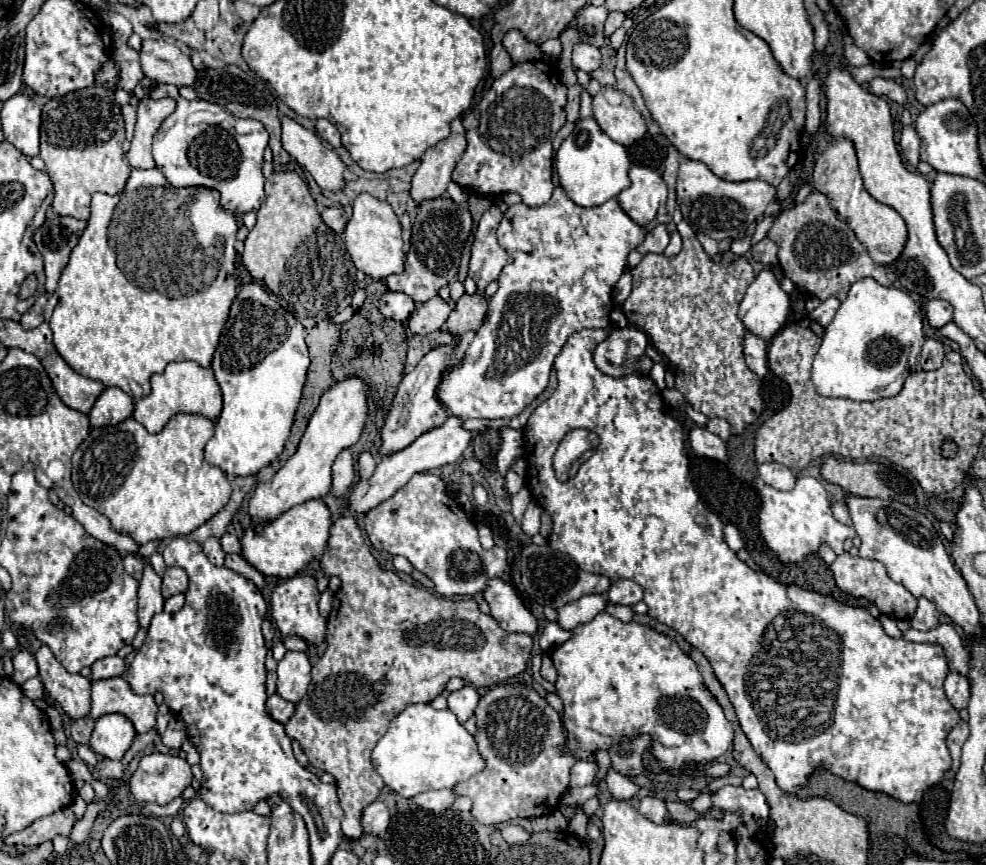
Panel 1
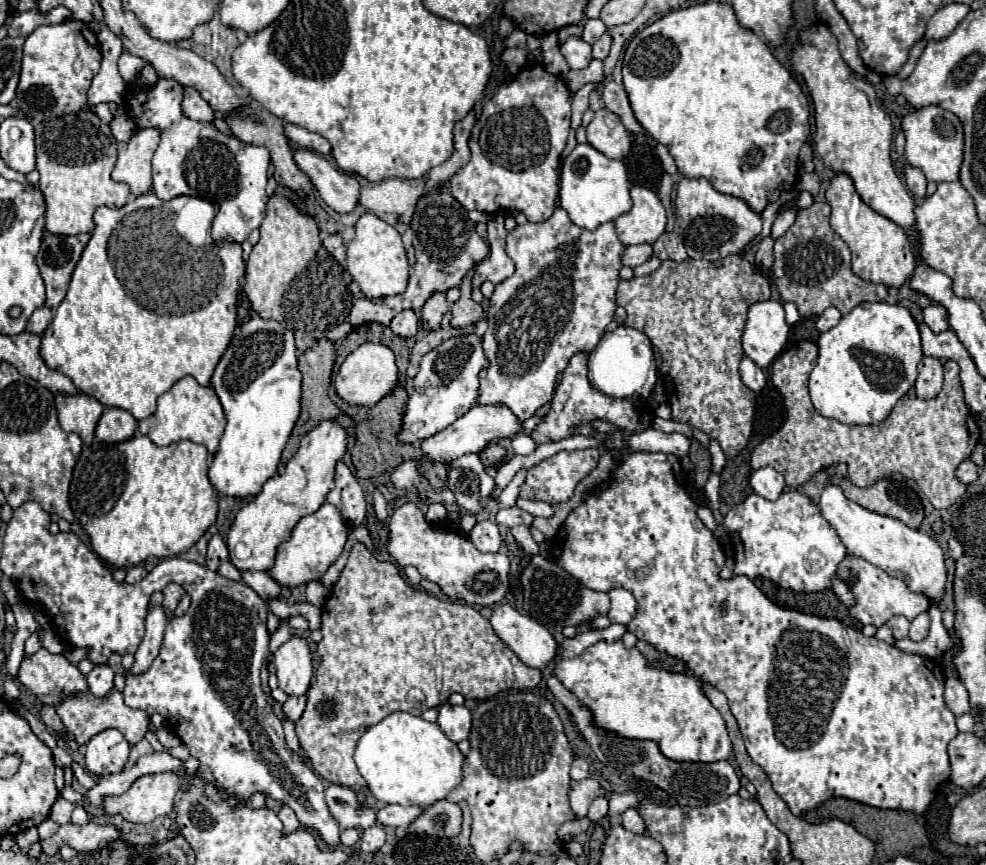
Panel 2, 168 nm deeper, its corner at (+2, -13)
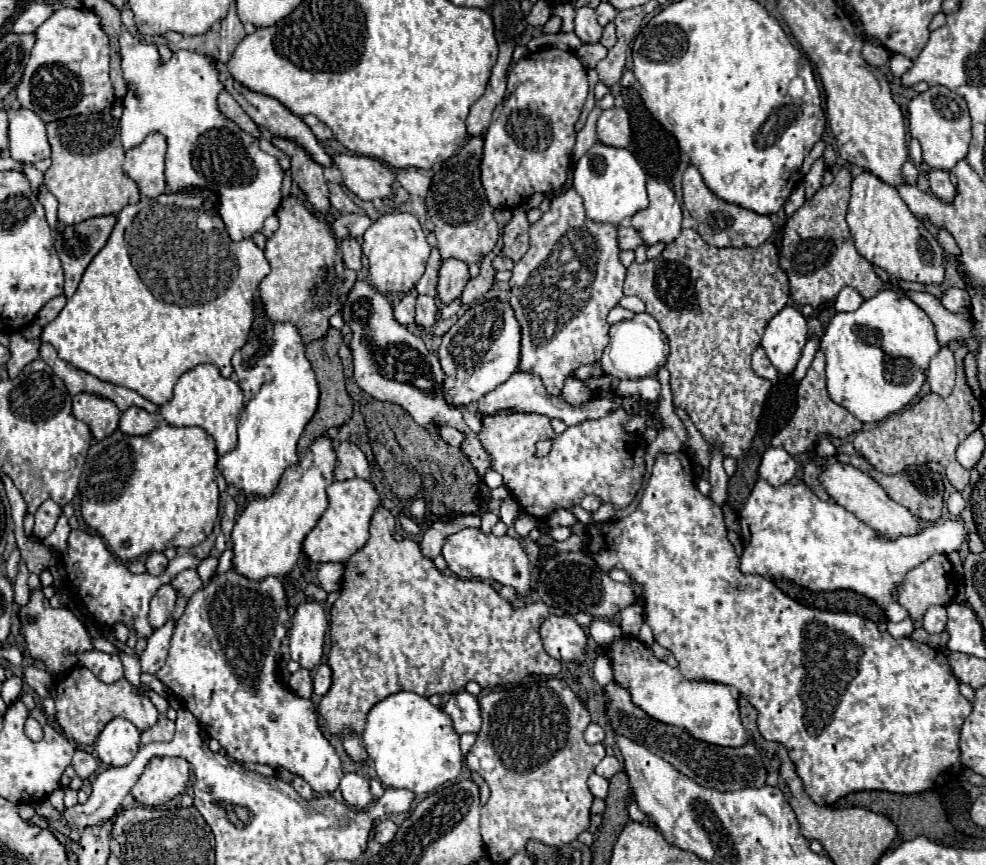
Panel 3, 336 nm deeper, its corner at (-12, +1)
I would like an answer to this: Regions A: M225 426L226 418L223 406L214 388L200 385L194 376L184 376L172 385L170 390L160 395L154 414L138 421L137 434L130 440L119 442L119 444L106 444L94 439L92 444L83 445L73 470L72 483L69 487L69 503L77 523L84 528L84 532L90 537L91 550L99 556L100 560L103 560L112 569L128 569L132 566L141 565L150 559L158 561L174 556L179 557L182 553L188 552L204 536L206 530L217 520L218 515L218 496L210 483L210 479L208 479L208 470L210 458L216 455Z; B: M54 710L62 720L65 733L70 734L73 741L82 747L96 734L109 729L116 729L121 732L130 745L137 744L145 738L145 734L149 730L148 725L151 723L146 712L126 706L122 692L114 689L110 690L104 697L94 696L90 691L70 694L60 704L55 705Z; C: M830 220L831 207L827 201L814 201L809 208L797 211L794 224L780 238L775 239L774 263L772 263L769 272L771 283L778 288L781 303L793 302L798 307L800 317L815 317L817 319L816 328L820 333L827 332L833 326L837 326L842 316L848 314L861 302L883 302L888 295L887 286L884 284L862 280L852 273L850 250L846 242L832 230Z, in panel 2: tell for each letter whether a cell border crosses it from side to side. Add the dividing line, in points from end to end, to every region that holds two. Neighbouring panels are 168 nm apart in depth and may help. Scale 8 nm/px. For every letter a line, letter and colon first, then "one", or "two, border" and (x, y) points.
A: two, border (137, 433), (146, 435), (156, 445), (161, 446), (189, 439), (201, 443), (210, 457)
B: one
C: two, border (842, 315), (833, 305), (830, 305), (816, 318)

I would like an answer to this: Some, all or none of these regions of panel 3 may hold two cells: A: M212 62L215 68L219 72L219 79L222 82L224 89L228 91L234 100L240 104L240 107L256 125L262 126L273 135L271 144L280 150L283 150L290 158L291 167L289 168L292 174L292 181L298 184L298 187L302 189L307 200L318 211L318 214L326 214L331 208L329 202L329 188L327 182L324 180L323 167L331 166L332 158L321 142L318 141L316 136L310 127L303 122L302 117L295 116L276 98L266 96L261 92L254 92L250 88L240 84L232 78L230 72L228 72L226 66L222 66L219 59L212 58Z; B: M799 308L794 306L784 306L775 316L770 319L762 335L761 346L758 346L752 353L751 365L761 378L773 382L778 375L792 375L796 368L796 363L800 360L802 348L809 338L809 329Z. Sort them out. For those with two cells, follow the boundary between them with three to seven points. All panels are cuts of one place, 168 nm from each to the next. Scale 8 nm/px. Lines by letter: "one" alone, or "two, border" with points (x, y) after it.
A: two, border (273, 136), (280, 135), (293, 139), (323, 166)
B: two, border (761, 344), (767, 358), (779, 374)

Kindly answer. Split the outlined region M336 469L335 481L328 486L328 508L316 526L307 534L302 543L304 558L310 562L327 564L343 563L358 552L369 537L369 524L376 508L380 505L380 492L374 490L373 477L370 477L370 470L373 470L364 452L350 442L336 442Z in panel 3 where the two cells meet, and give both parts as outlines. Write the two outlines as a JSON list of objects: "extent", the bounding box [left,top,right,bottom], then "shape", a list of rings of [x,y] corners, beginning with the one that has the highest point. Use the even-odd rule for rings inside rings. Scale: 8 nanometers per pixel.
[{"extent":[335,442,373,480],"shape":[[[336,442],[335,448],[337,455],[335,480],[373,480],[373,477],[370,477],[370,470],[372,471],[373,467],[356,444]]]},{"extent":[302,479,381,564],"shape":[[[353,479],[335,480],[328,486],[328,508],[302,543],[304,558],[319,564],[343,563],[368,542],[370,519],[381,499],[373,484],[372,481]]]}]

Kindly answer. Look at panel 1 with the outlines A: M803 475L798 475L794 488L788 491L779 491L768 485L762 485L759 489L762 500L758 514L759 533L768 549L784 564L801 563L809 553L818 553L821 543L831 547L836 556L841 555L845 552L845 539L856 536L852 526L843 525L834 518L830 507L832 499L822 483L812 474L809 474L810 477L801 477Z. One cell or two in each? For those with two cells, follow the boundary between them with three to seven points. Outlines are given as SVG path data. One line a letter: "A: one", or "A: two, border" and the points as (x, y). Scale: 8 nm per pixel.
A: one

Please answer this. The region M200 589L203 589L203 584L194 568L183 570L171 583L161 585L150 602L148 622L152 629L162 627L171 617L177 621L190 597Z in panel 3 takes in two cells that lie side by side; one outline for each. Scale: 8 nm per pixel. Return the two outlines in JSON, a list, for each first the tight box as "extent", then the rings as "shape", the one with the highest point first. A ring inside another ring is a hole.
[{"extent":[171,568,203,621],"shape":[[[190,568],[177,574],[171,585],[176,589],[177,600],[172,611],[172,618],[177,621],[184,613],[188,600],[196,591],[203,589],[202,581],[197,573],[197,569]]]},{"extent":[148,583,176,629],"shape":[[[171,583],[161,585],[161,588],[156,591],[156,595],[150,602],[148,622],[150,622],[152,629],[162,627],[171,618],[176,600],[176,589]]]}]

